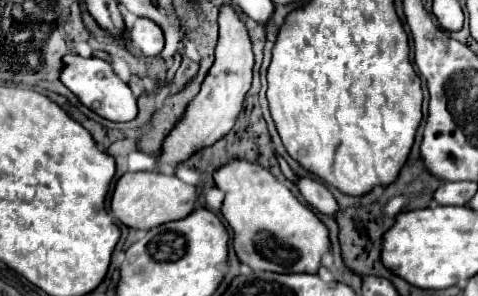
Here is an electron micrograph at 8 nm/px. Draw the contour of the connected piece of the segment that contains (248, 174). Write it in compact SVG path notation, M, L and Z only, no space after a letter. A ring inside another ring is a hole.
M229 162L213 178L217 188L225 192L223 216L233 228L233 248L243 264L277 274L317 274L331 242L325 224L313 210L301 204L285 186L275 184L263 166L251 162Z

